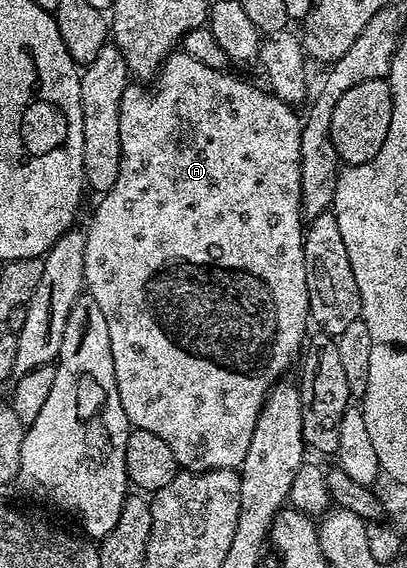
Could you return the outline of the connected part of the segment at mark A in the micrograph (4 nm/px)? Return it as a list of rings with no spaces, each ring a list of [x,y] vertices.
[[[175,51],[166,58],[162,64],[156,80],[153,82],[154,89],[146,89],[145,84],[131,83],[124,91],[124,99],[120,99],[120,175],[116,175],[116,183],[104,194],[101,194],[98,206],[94,209],[94,214],[90,217],[90,225],[85,226],[86,242],[84,243],[84,279],[85,288],[89,296],[100,303],[100,311],[104,311],[104,319],[108,319],[108,339],[112,347],[112,367],[116,367],[116,387],[120,391],[120,407],[124,407],[124,415],[128,415],[131,426],[135,429],[150,431],[153,435],[158,435],[164,439],[165,443],[172,449],[172,453],[178,460],[179,466],[183,470],[192,473],[203,473],[209,469],[233,469],[237,470],[244,463],[244,455],[248,455],[248,443],[252,443],[252,431],[256,431],[256,419],[260,415],[262,405],[266,402],[266,397],[280,379],[286,373],[286,368],[290,364],[299,360],[304,349],[304,342],[307,340],[306,321],[311,320],[310,300],[308,299],[308,283],[306,282],[306,272],[304,271],[304,247],[302,239],[304,236],[304,218],[302,215],[302,192],[300,191],[300,135],[302,134],[303,118],[298,117],[295,106],[282,101],[269,88],[253,85],[250,81],[241,81],[238,77],[233,77],[232,72],[225,69],[213,70],[200,60],[192,58],[183,51]]]

